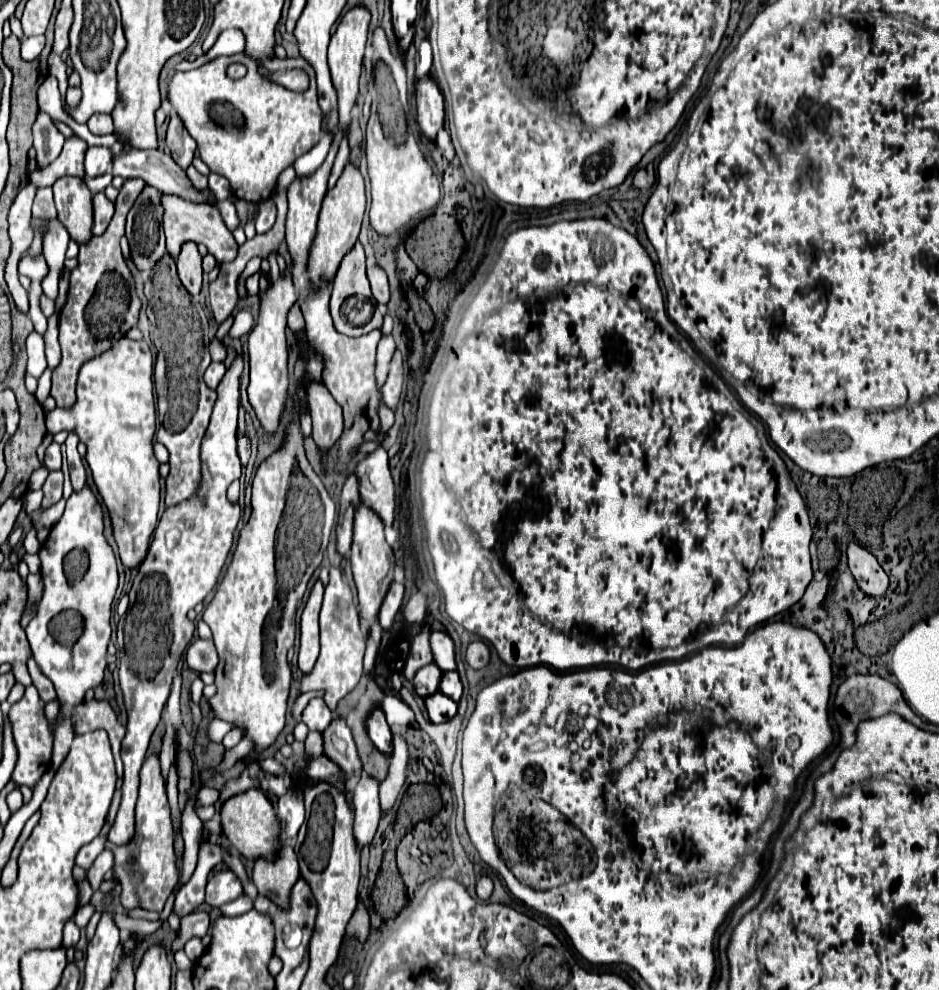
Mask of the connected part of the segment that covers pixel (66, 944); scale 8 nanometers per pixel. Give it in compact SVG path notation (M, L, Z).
M69 920L67 924L65 924L65 928L63 928L63 948L71 948L71 946L75 946L79 942L79 928L77 928L77 924L73 922L73 920Z

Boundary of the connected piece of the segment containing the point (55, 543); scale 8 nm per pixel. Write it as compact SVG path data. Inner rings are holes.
M87 484L81 492L73 492L66 500L66 506L61 520L51 528L43 548L41 548L41 576L45 584L43 600L39 604L39 610L35 618L27 626L27 640L31 644L31 652L43 670L43 674L55 684L57 698L61 702L61 716L65 718L57 730L55 730L55 744L53 744L53 770L61 766L65 760L71 740L75 738L71 728L71 716L73 706L79 704L89 688L95 688L103 680L103 672L107 668L107 644L111 638L111 604L117 592L117 560L113 554L113 548L105 540L105 516L104 507ZM73 548L83 548L89 557L89 567L81 580L70 584L65 580L63 559L65 554ZM59 610L79 610L85 618L85 632L79 638L79 642L71 648L61 646L50 635L48 626L53 614L59 614Z

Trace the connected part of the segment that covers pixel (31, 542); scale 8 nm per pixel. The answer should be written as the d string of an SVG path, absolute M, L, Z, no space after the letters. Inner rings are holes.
M33 528L33 530L25 536L25 540L23 540L23 548L25 548L27 554L37 554L39 548L41 548L41 544L39 544L37 538L35 538L35 532L37 532L37 528Z

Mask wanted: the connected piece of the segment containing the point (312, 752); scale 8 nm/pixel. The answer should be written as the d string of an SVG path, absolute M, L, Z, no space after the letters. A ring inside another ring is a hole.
M309 732L309 734L307 734L307 740L305 740L305 752L307 752L311 758L319 758L319 756L325 754L323 750L325 750L323 734L321 734L321 732Z

